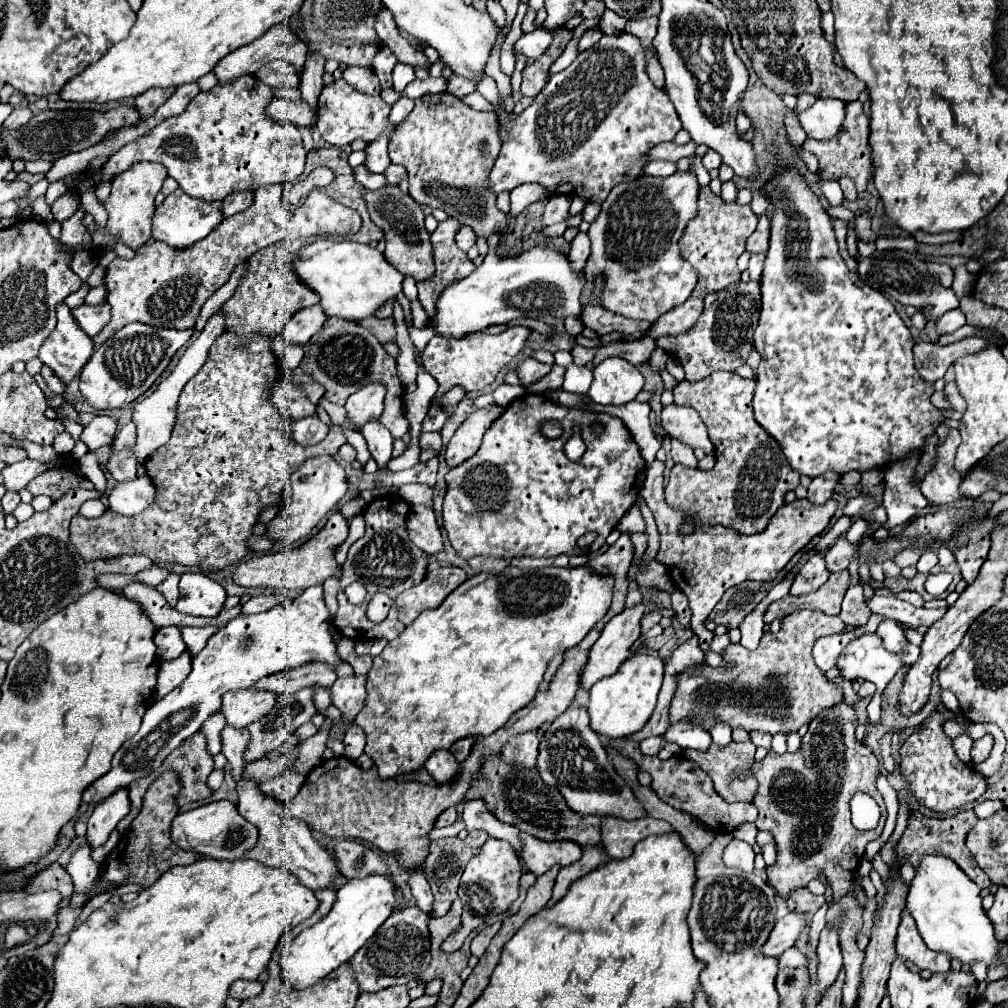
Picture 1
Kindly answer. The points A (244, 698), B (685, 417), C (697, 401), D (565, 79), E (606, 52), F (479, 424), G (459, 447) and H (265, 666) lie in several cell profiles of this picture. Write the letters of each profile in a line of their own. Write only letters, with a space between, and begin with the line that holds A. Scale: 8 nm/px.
A
B
C
D E
F G
H

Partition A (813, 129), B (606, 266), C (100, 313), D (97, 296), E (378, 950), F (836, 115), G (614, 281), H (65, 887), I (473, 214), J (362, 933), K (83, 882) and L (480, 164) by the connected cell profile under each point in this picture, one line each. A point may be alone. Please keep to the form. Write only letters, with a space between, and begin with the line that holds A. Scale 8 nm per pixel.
A F
B G
C
D
E
H
I L
J
K

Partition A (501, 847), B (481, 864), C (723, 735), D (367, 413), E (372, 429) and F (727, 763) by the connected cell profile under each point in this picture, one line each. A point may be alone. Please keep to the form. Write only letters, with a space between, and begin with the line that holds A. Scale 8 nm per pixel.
A B
C
D
E
F

